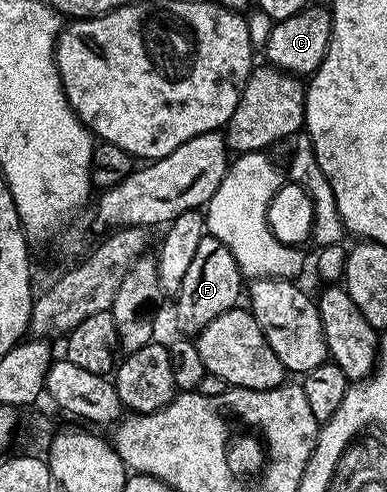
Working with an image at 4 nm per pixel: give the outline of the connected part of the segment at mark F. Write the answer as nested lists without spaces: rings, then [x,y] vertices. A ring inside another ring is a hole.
[[[206,234],[198,243],[197,254],[185,273],[184,282],[178,295],[174,297],[175,320],[179,323],[180,333],[197,334],[217,318],[217,314],[225,314],[225,310],[236,307],[240,303],[239,291],[245,288],[245,277],[239,273],[233,254],[229,254],[229,246],[210,234]]]

